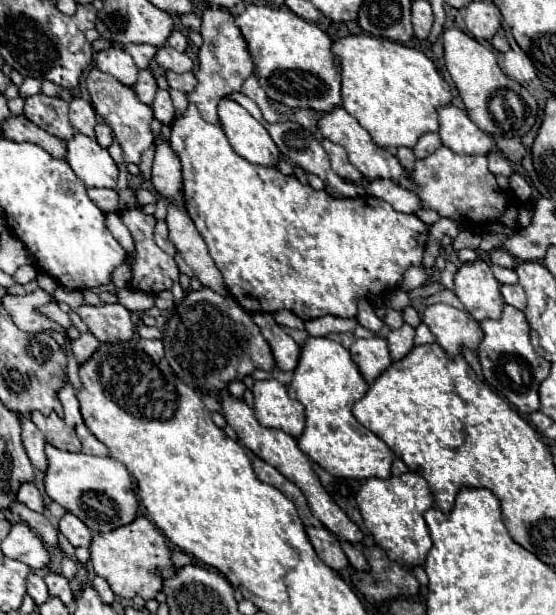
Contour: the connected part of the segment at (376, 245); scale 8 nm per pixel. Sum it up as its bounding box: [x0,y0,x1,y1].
[169,104,429,320]

